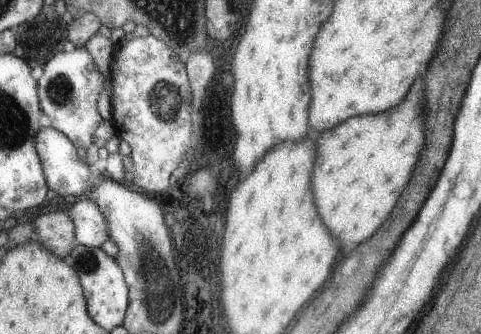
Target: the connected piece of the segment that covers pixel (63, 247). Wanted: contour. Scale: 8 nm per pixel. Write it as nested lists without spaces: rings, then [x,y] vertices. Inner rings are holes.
[[[65,211],[43,213],[32,221],[37,233],[37,242],[47,250],[51,250],[57,257],[66,258],[73,251],[76,241],[76,225],[71,215]]]

